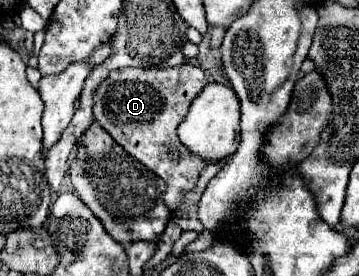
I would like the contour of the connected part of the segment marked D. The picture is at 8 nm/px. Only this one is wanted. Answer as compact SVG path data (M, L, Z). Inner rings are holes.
M187 62L173 68L121 68L109 74L93 98L95 120L133 158L167 182L165 204L171 210L183 202L185 192L197 184L199 172L207 166L207 162L191 154L175 134L179 122L187 116L193 98L201 94L207 82L207 74L199 66ZM173 150L179 152L179 158L171 158Z

